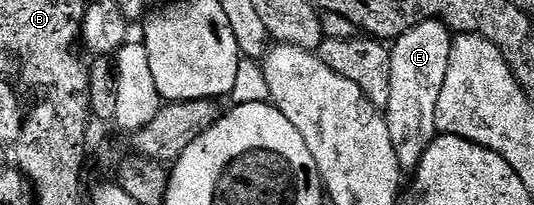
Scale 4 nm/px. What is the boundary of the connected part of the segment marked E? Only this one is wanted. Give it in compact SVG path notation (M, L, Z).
M428 20L392 41L391 94L389 107L384 109L385 120L391 130L391 142L399 158L402 173L416 173L425 151L439 133L435 122L435 108L439 106L439 90L447 78L454 33L440 20Z

